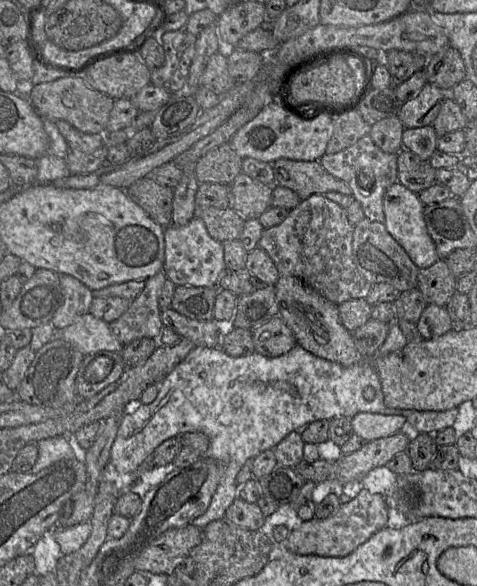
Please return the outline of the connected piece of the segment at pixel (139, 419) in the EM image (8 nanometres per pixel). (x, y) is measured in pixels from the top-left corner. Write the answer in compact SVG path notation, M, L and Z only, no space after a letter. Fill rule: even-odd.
M295 345L288 353L278 357L266 357L256 351L247 356L232 357L229 356L222 348L209 348L209 347L195 347L188 355L167 375L162 381L159 382L159 392L156 399L149 404L141 404L136 411L130 414L125 414L120 427L118 429L116 438L111 447L110 461L116 467L120 473L134 472L139 465L147 458L153 451L164 441L175 437L179 434L187 432L201 432L204 433L210 441L208 450L205 453L205 457L209 457L218 462L221 466L221 479L218 483L217 489L211 499L210 505L206 512L201 516L194 519L191 524L203 529L207 524L212 521L224 518L226 510L238 497L239 487L236 483L236 476L240 469L246 464L249 459L253 459L257 455L261 454L265 450L273 449L278 443L280 443L289 433L292 431L301 431L304 427L310 423L318 420L331 420L335 418L347 417L352 418L354 415L360 412L378 413L384 415L402 415L406 418L406 421L410 423L420 433L436 434L437 432L450 428L453 426L457 415L458 407L445 411L418 411L418 410L404 410L389 408L385 405L384 396L382 393L381 382L379 375L371 363L371 359L365 359L363 362L345 367L338 363L331 362L329 360L320 358L311 352L307 351L300 345ZM367 387L373 387L375 389L375 397L372 401L368 401L364 398L363 393Z

